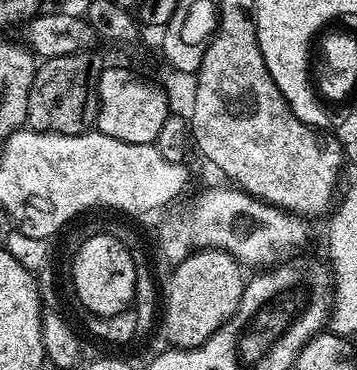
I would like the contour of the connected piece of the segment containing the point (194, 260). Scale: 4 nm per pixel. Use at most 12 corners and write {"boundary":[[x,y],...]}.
{"boundary":[[225,249],[175,262],[167,344],[193,349],[238,311],[246,273]]}

